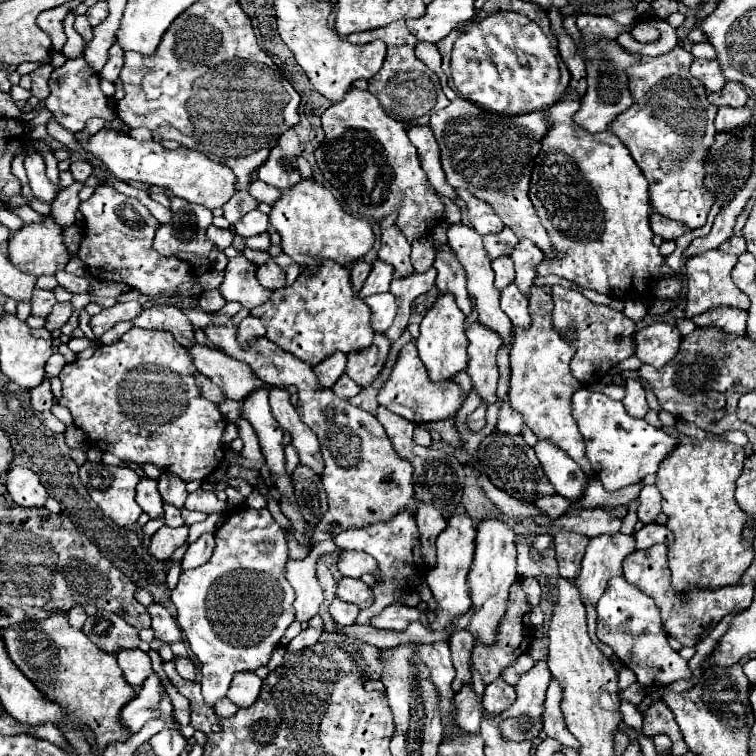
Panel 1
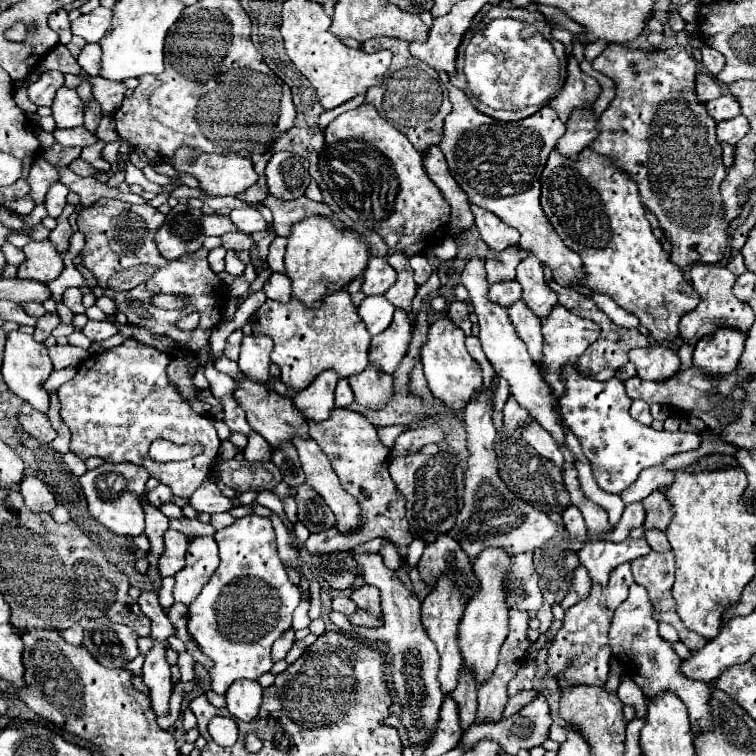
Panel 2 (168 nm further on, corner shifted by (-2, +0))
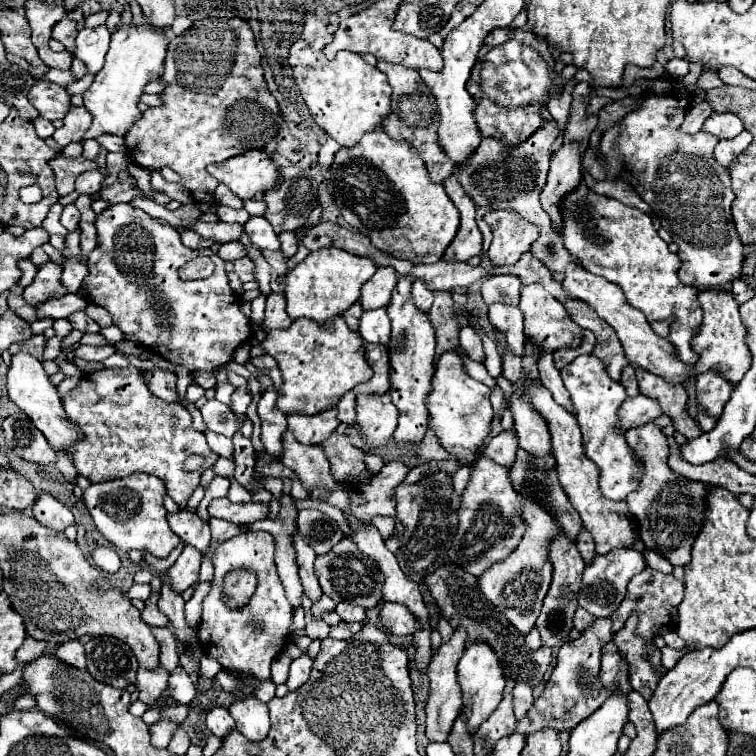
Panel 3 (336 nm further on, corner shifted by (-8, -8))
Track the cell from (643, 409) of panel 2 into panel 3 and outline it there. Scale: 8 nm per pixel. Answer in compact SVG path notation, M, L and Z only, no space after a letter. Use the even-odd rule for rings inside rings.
M655 422L629 428L625 432L625 438L627 444L633 446L635 454L643 458L643 466L647 466L639 490L635 490L635 494L629 494L625 498L631 514L639 520L641 540L647 548L653 548L673 566L685 566L691 558L691 546L695 542L695 534L699 534L699 526L703 524L703 506L705 506L703 498L709 486L703 482L687 482L671 474L671 470L667 468L667 456L669 456L667 438Z

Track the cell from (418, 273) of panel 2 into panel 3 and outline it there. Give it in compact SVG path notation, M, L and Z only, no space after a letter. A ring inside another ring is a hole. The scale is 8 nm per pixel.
M415 280L413 282L413 298L415 298L415 304L419 306L419 310L425 310L425 312L429 312L429 308L431 308L431 304L433 304L433 292L427 288L427 284L423 282L423 280Z

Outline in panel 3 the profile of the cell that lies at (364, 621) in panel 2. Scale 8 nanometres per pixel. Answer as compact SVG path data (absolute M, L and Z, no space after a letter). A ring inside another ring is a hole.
M341 622L339 626L335 626L335 628L331 628L331 632L329 632L329 636L331 638L337 638L337 640L349 640L351 636L355 636L359 630L361 630L361 622Z

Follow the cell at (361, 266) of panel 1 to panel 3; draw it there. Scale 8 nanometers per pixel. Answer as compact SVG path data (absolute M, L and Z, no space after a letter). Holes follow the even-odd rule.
M355 302L349 310L343 312L343 318L345 318L347 326L351 326L353 330L357 330L357 328L359 328L359 318L361 318L361 314L363 314L363 306L361 306L359 302Z

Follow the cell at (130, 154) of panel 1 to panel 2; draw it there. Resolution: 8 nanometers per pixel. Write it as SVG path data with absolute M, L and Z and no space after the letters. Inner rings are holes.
M185 148L177 150L173 158L175 170L193 174L199 180L199 188L213 196L235 196L257 182L251 158L199 154L197 160L191 160L191 154Z

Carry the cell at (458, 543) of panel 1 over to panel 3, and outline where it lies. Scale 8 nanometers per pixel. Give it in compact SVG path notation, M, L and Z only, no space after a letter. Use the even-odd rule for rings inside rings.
M455 628L453 636L433 652L431 670L429 670L431 686L429 686L429 698L427 698L427 738L429 740L447 740L453 720L459 716L459 710L463 708L463 694L457 682L457 662L463 656L465 642L467 642L467 632L463 628Z

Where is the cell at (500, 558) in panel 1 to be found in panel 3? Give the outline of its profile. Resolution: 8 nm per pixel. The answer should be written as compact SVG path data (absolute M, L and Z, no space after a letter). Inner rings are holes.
M477 640L469 642L465 648L465 654L461 656L457 664L457 678L463 690L463 712L467 714L467 722L469 722L467 726L471 732L475 732L477 726L489 718L489 714L495 710L495 706L503 698L501 694L505 688L505 676L503 676L501 662L493 646L487 642L477 642Z

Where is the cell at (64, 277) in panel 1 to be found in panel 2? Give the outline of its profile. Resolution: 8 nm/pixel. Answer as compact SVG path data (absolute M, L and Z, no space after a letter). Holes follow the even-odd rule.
M67 288L63 294L63 304L73 312L73 314L83 314L85 306L81 304L81 290L79 288Z

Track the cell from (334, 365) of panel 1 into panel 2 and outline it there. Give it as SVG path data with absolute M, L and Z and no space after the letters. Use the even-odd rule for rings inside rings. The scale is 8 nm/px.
M325 370L323 374L319 374L313 384L301 392L297 392L293 396L293 406L297 406L297 410L301 410L301 416L305 420L325 420L329 418L331 410L335 408L333 404L333 392L337 386L337 374L333 370Z

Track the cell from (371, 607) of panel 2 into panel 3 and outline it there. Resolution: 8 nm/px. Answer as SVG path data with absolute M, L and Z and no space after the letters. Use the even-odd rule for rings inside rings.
M383 602L379 610L379 620L383 628L395 636L407 636L411 634L411 630L415 630L415 618L411 618L411 612L399 604Z

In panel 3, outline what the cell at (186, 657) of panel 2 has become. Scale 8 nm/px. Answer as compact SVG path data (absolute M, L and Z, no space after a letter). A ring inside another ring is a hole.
M177 666L173 670L173 674L169 676L169 688L171 688L171 696L179 702L179 704L191 704L195 698L195 688L191 678L187 676L187 672Z

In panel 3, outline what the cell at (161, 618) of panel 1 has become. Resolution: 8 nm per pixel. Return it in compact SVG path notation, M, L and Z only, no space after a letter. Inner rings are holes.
M151 592L151 596L145 600L145 610L141 612L143 620L149 624L149 626L167 626L167 616L163 612L159 612L157 608L157 592Z

